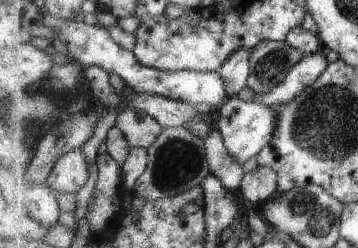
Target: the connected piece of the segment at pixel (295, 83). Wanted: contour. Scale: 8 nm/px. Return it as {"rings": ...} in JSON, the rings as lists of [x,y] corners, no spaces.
{"rings":[[[316,51],[311,55],[305,56],[296,66],[289,71],[286,79],[275,86],[266,94],[253,93],[253,101],[266,106],[276,106],[291,101],[296,98],[299,93],[305,91],[307,87],[313,85],[329,65],[327,57]]]}

